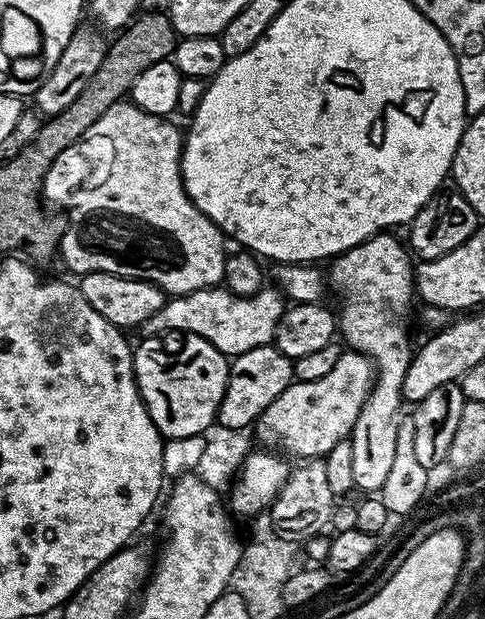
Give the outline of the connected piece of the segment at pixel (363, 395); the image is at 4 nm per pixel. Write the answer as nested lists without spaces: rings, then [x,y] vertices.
[[[347,350],[340,357],[340,361],[336,361],[336,366],[325,377],[320,377],[320,381],[291,383],[290,387],[284,389],[284,393],[280,393],[280,397],[276,397],[276,401],[272,401],[272,405],[268,405],[268,409],[264,409],[262,416],[256,420],[258,439],[262,442],[259,444],[277,449],[287,456],[299,455],[297,458],[302,461],[325,457],[332,449],[332,445],[336,445],[336,441],[350,438],[356,419],[364,409],[364,401],[369,397],[370,389],[374,385],[375,374],[374,365],[366,356],[359,355],[357,351]]]

